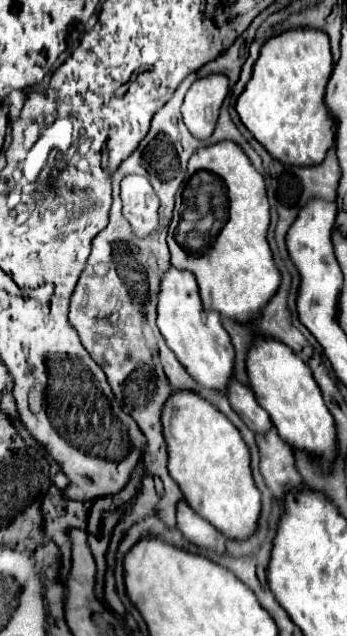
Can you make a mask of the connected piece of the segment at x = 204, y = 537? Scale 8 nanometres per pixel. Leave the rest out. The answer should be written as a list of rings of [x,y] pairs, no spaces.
[[[183,499],[177,503],[177,527],[183,531],[185,539],[195,545],[225,551],[225,537],[203,517],[199,517]]]

